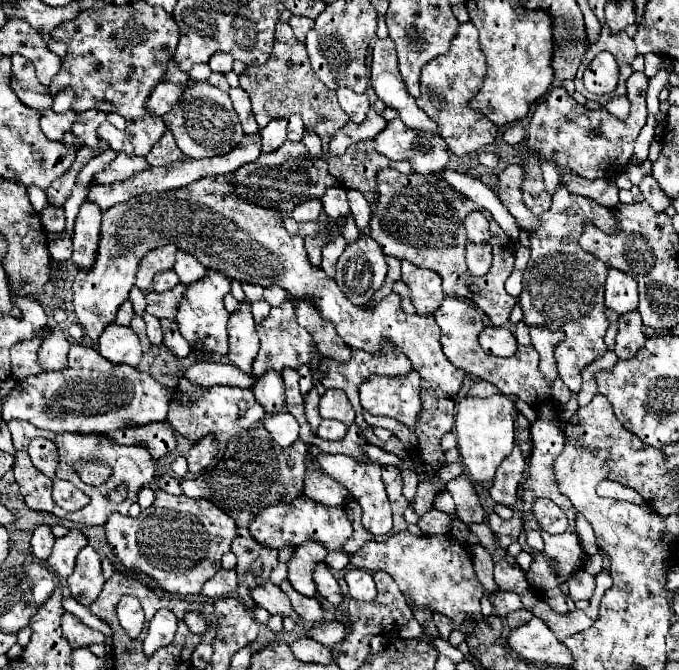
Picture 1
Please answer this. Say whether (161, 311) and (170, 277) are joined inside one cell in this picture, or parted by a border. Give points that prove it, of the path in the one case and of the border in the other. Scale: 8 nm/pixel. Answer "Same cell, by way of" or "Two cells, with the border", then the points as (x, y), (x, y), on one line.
Two cells, with the border (151, 290), (155, 291), (156, 293), (163, 293), (167, 292), (167, 290), (171, 290), (171, 288), (174, 288), (177, 284), (180, 283)

